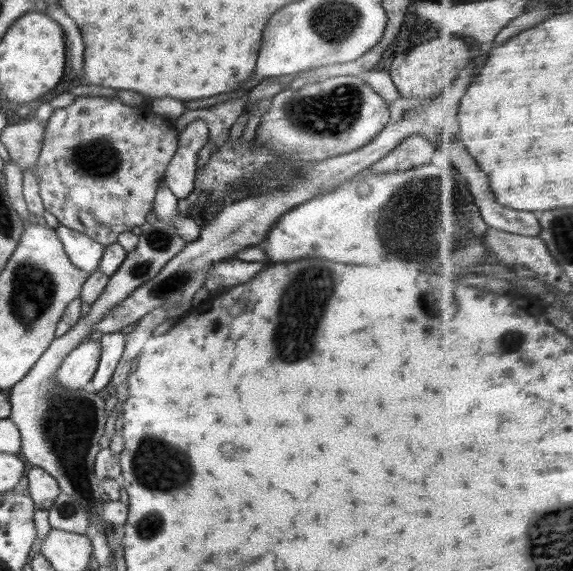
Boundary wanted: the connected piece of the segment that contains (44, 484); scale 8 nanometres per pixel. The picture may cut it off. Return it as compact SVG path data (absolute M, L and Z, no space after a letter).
M33 466L27 473L29 494L36 509L48 510L60 495L57 480L44 469Z

